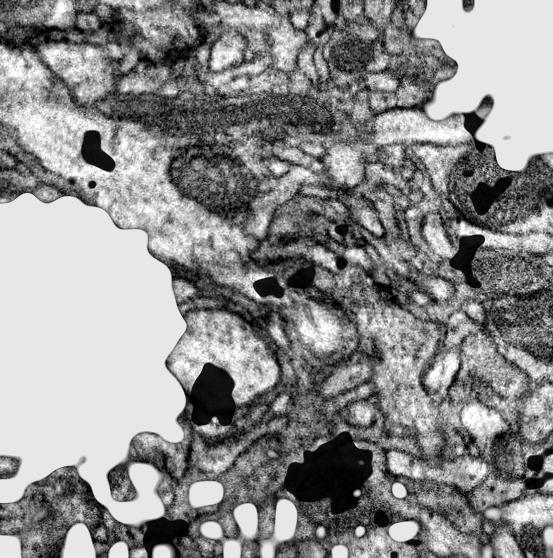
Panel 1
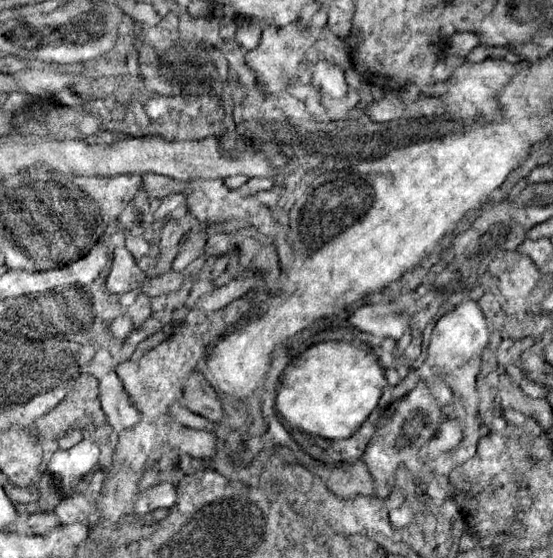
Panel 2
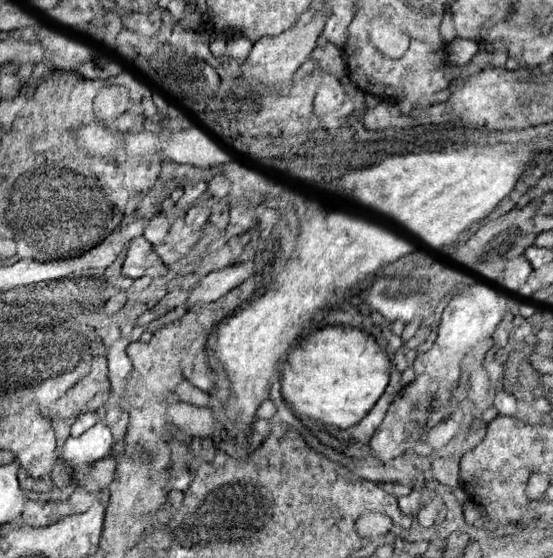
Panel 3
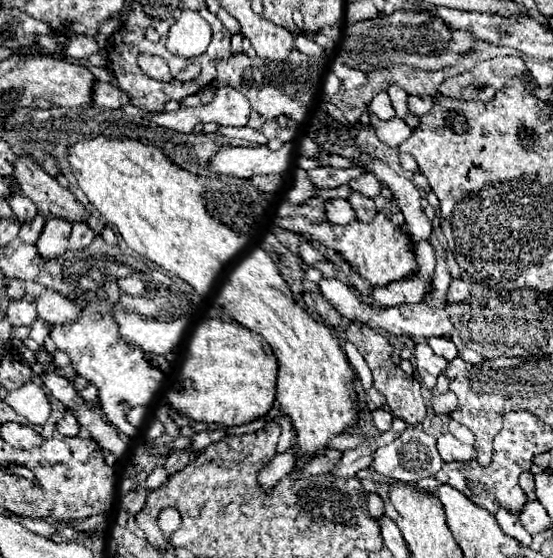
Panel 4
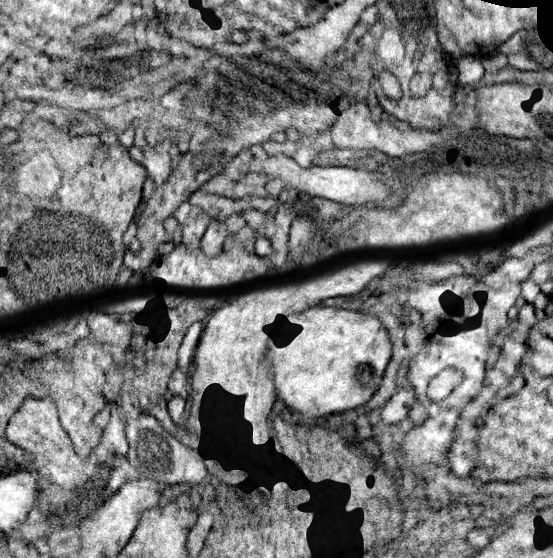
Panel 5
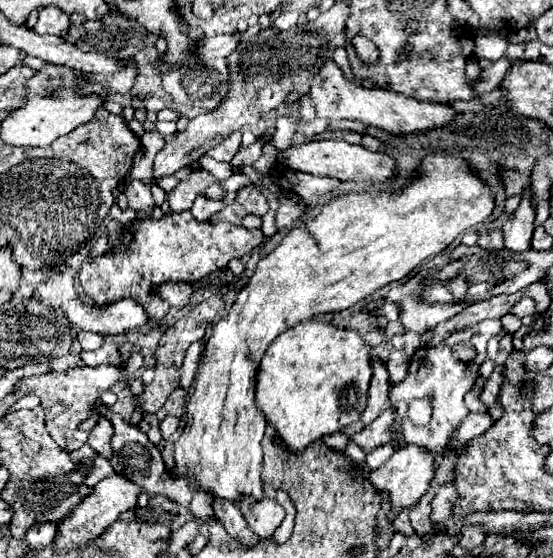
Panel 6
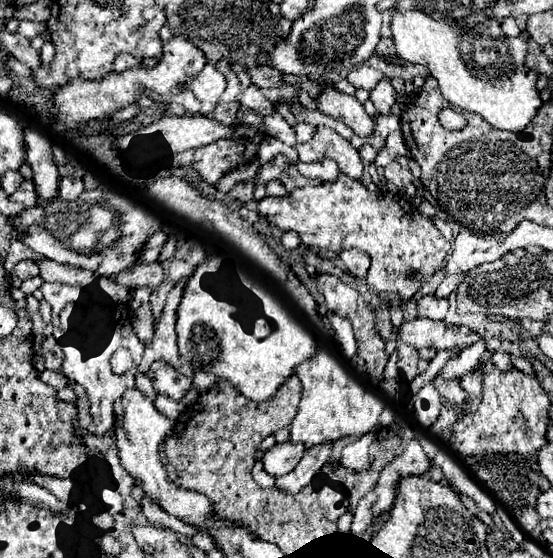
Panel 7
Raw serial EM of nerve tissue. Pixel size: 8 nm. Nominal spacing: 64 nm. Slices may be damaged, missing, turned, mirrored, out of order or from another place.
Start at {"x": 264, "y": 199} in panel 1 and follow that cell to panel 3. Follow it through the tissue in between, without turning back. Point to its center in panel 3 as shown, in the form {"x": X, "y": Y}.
{"x": 241, "y": 181}

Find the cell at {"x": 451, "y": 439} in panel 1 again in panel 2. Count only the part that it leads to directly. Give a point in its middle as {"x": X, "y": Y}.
{"x": 92, "y": 488}

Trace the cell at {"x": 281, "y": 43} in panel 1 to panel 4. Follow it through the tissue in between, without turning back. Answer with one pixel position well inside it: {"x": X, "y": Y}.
{"x": 272, "y": 43}

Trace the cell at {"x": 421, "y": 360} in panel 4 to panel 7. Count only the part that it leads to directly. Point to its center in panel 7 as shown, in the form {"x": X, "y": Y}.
{"x": 430, "y": 307}

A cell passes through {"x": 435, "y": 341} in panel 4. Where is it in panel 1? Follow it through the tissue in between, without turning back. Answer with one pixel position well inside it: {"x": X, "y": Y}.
{"x": 460, "y": 327}

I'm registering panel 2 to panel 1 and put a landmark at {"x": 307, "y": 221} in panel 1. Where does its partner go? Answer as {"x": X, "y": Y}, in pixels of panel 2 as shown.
{"x": 243, "y": 255}

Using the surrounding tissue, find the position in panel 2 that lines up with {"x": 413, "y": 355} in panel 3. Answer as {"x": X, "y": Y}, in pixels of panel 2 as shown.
{"x": 405, "y": 371}

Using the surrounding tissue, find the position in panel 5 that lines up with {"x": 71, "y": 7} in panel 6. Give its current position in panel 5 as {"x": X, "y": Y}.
{"x": 49, "y": 49}

